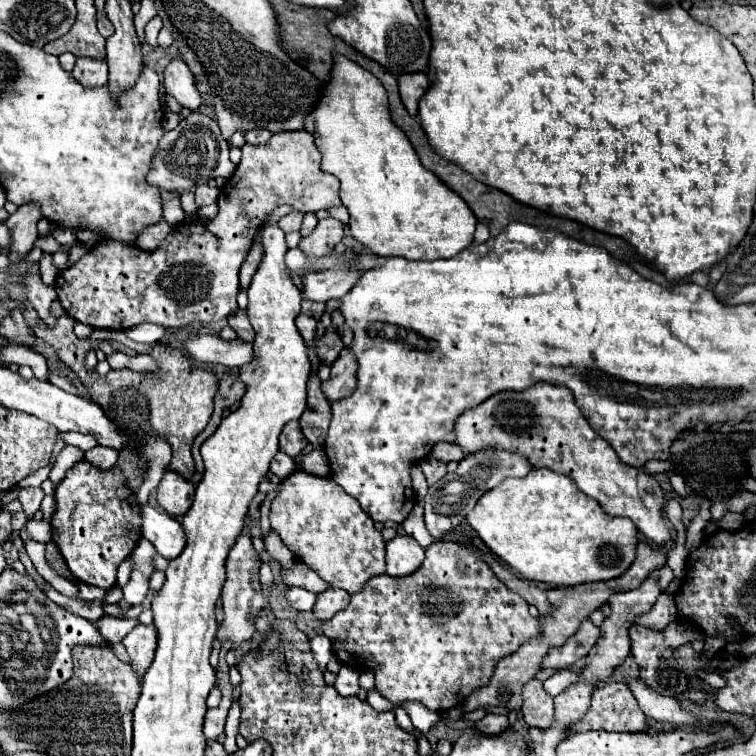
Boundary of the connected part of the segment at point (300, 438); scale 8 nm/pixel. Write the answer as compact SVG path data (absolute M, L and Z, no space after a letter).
M293 421L293 423L287 423L281 431L281 443L279 443L279 449L283 453L287 453L289 457L297 457L307 445L307 439L305 435L301 433L301 427L299 427L299 421Z

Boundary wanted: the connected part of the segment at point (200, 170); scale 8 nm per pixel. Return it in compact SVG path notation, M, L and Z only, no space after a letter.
M195 111L187 115L173 131L167 131L161 137L159 149L151 159L147 183L163 191L183 193L189 191L189 187L205 185L209 179L217 179L217 177L229 179L233 173L235 173L235 165L229 159L229 145L223 139L217 121Z

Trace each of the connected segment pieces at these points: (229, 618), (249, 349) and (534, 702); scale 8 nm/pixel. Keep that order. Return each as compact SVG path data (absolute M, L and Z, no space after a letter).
M245 519L245 527L241 531L241 535L237 537L237 543L231 547L229 555L227 555L227 581L223 585L223 611L225 611L225 621L219 625L217 629L217 639L221 643L231 641L233 645L241 645L243 641L249 641L251 635L255 633L253 627L253 617L263 609L265 605L265 595L261 591L261 583L259 583L259 567L261 561L257 559L257 553L251 545L251 533L249 533L249 519Z
M197 335L185 341L187 353L201 363L221 363L225 367L243 367L253 359L253 345L243 339L223 341L217 335Z
M533 679L523 687L523 719L529 727L549 727L553 723L553 697L543 689L543 683Z

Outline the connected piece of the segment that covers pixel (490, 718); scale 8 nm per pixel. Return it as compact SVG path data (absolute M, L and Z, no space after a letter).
M487 713L481 721L475 723L475 727L477 727L483 735L499 735L501 731L505 731L505 729L509 727L509 721L507 721L507 715Z

